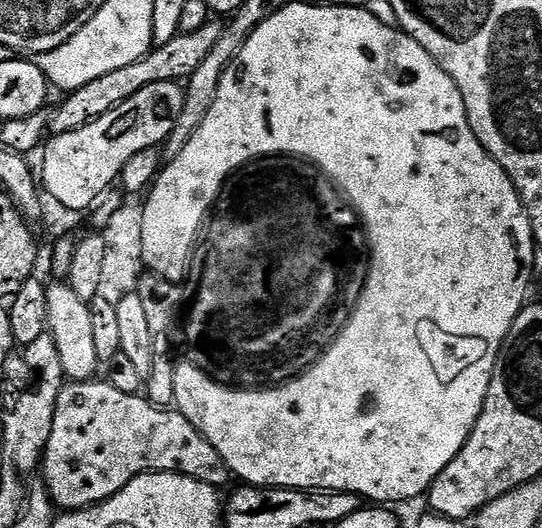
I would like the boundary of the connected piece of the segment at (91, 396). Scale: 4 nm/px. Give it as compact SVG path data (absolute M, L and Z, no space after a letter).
M104 378L68 380L62 386L62 390L58 394L58 402L54 405L54 430L50 430L50 442L46 442L46 450L44 451L42 461L42 476L43 472L43 487L47 488L53 505L55 505L57 509L65 512L77 512L83 508L101 504L106 498L118 494L118 490L122 490L122 486L126 486L126 482L130 482L138 474L146 474L147 472L177 472L183 476L198 478L198 482L206 482L210 486L217 488L217 490L223 489L223 484L226 483L227 480L230 480L230 473L226 462L222 458L222 454L218 454L218 450L214 450L212 443L205 438L179 410L157 408L155 404L151 404L148 399L140 394L135 396L122 394L122 390L114 390L114 386L108 383L107 379Z

